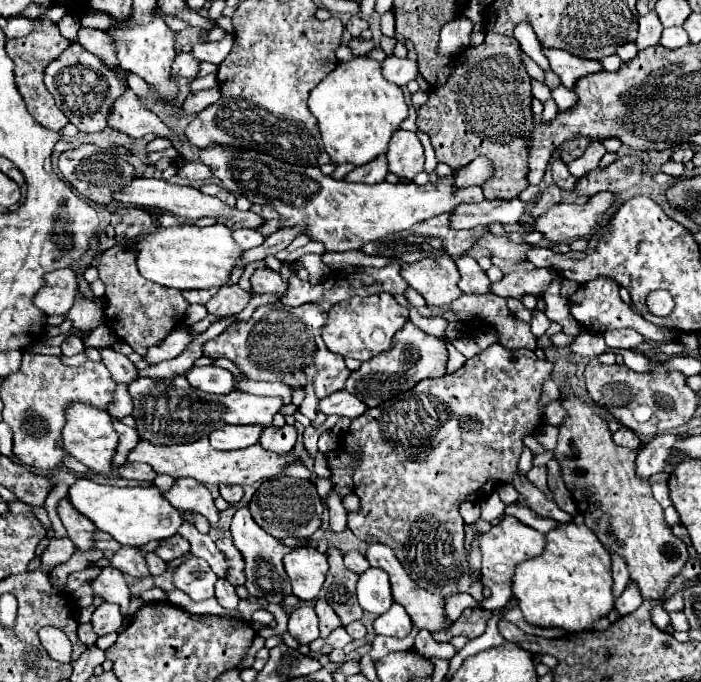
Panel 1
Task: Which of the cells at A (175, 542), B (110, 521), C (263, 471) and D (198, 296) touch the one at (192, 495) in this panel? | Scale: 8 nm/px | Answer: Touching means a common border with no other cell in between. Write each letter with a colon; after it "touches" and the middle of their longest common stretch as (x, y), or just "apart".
A: apart
B: touches (171, 504)
C: touches (193, 479)
D: apart

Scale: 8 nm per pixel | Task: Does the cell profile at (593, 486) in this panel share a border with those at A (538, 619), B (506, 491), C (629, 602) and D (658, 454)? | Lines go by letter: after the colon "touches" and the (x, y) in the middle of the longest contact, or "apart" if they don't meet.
A: touches (598, 538)
B: apart
C: touches (637, 587)
D: touches (635, 469)

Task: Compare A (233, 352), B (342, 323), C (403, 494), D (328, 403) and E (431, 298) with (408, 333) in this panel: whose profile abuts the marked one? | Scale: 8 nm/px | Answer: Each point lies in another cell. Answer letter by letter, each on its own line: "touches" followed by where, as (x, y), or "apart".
A: touches (346, 381)
B: touches (389, 346)
C: touches (406, 391)
D: touches (356, 397)
E: apart

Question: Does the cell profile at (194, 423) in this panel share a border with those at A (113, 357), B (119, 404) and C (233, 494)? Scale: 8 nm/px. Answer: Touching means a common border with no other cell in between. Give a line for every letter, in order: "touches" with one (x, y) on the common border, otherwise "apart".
A: touches (133, 381)
B: touches (132, 400)
C: apart

